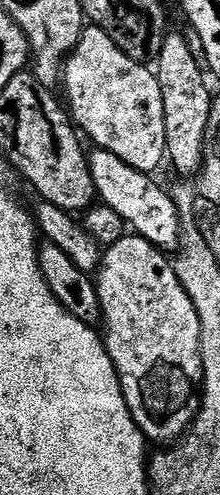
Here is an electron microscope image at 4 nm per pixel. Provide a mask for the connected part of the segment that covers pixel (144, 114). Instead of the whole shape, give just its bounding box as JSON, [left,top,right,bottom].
[64,25,167,173]

